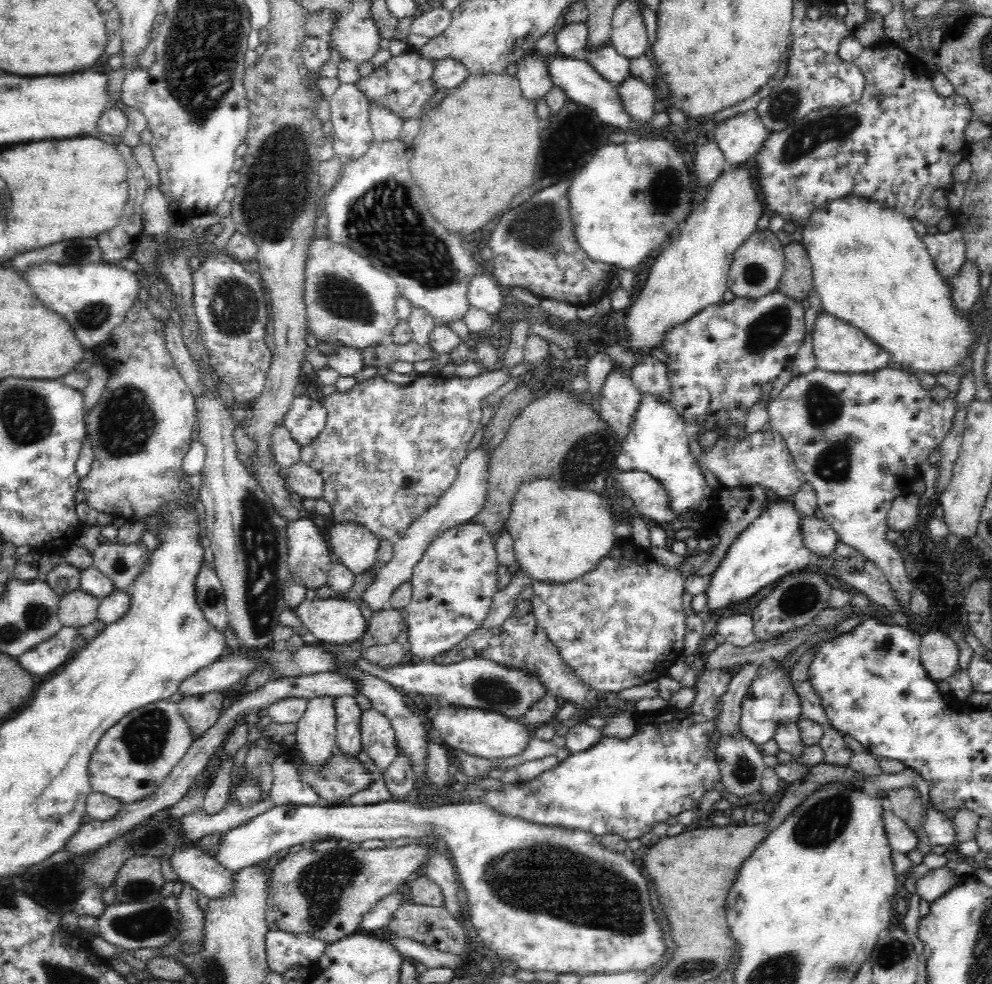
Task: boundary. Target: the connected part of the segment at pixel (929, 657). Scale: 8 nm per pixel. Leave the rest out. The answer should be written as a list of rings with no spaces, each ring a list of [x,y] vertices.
[[[928,631],[921,636],[919,657],[928,677],[938,683],[958,670],[958,647],[942,631]]]

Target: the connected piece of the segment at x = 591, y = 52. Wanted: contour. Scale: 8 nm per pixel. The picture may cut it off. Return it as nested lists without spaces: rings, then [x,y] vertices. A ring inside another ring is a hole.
[[[611,40],[594,48],[585,47],[578,56],[594,67],[594,70],[613,86],[618,87],[629,74],[630,59],[618,54]]]

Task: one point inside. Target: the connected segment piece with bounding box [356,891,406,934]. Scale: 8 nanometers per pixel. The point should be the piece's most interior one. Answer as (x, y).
(378, 917)

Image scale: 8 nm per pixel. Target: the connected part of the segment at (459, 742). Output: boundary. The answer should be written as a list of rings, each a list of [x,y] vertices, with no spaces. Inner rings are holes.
[[[444,706],[440,707],[431,719],[432,726],[438,730],[444,746],[451,749],[464,750],[472,756],[480,758],[508,758],[520,755],[528,746],[530,729],[522,719],[514,716],[502,716],[497,712],[479,710],[479,708],[465,708]]]

